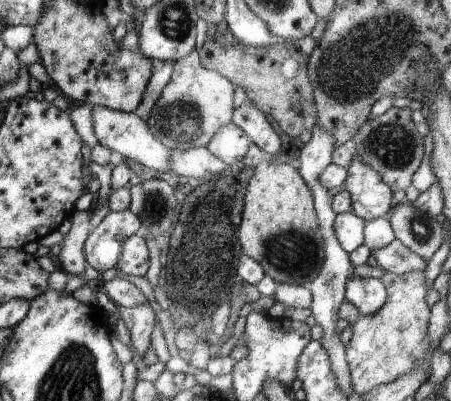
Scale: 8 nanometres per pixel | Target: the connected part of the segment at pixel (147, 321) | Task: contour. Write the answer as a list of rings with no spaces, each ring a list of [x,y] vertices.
[[[148,302],[138,307],[118,307],[118,314],[130,332],[131,350],[143,358],[152,344],[151,336],[156,324],[152,307]]]

